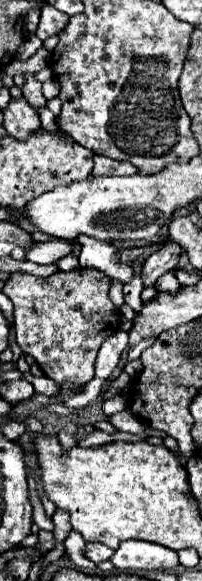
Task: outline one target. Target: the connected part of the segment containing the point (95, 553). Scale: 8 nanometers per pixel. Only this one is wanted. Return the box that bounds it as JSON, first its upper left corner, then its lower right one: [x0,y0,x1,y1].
[84,542,114,564]

